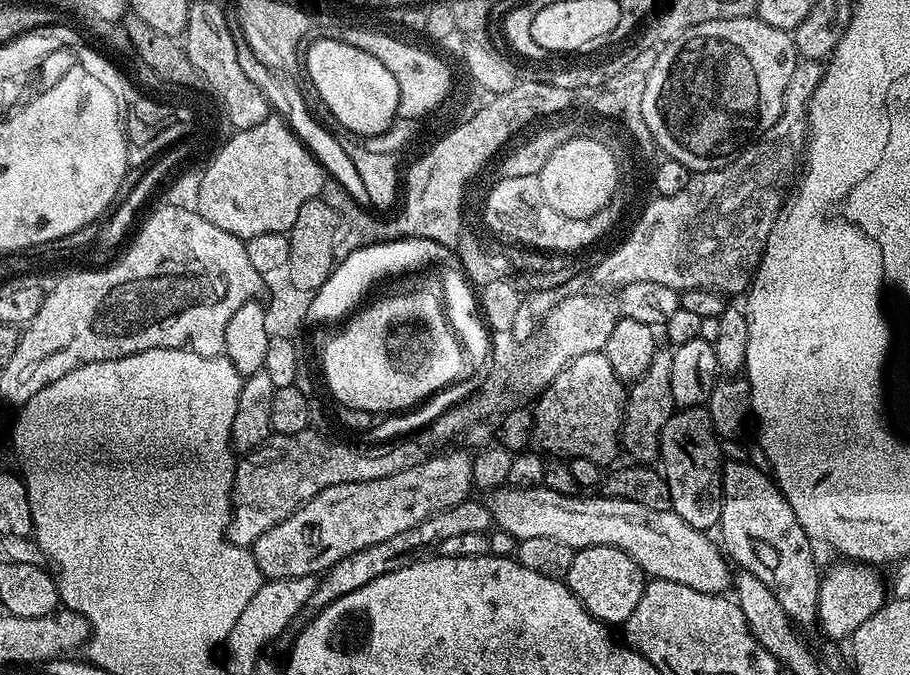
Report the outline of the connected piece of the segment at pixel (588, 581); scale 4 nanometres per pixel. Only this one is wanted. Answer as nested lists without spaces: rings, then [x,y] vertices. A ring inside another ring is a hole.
[[[595,544],[576,552],[574,562],[570,562],[566,583],[568,589],[578,598],[578,602],[582,602],[584,609],[592,615],[593,620],[608,626],[620,626],[630,618],[630,614],[634,614],[638,598],[642,598],[646,573],[640,569],[638,562],[634,562],[634,558],[630,558],[630,554],[614,546]]]

